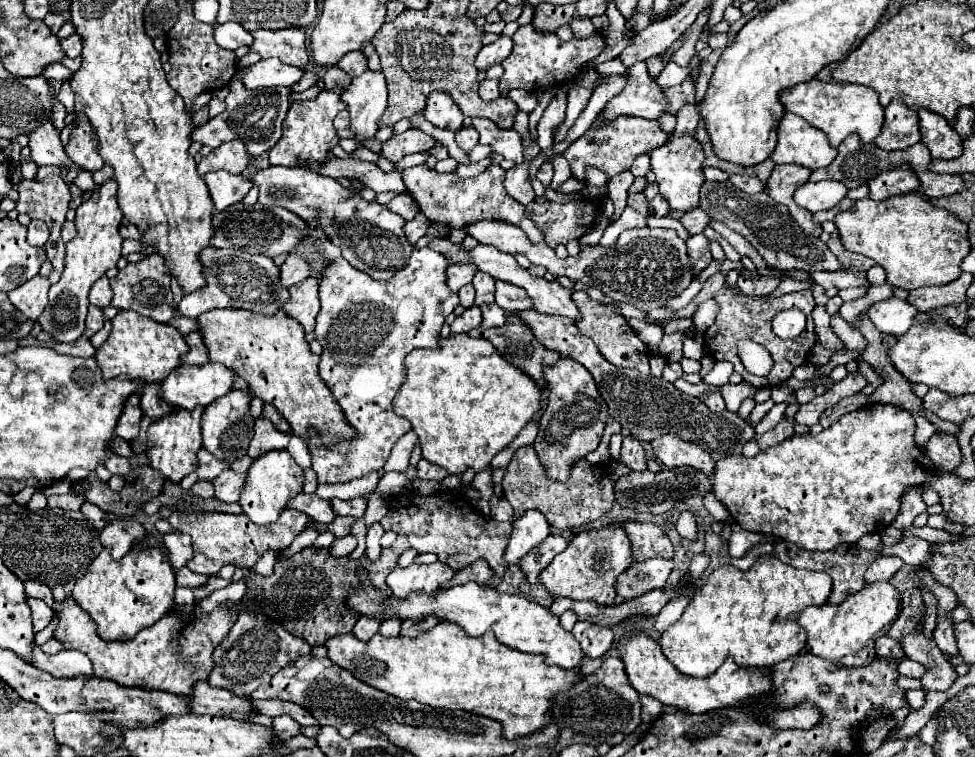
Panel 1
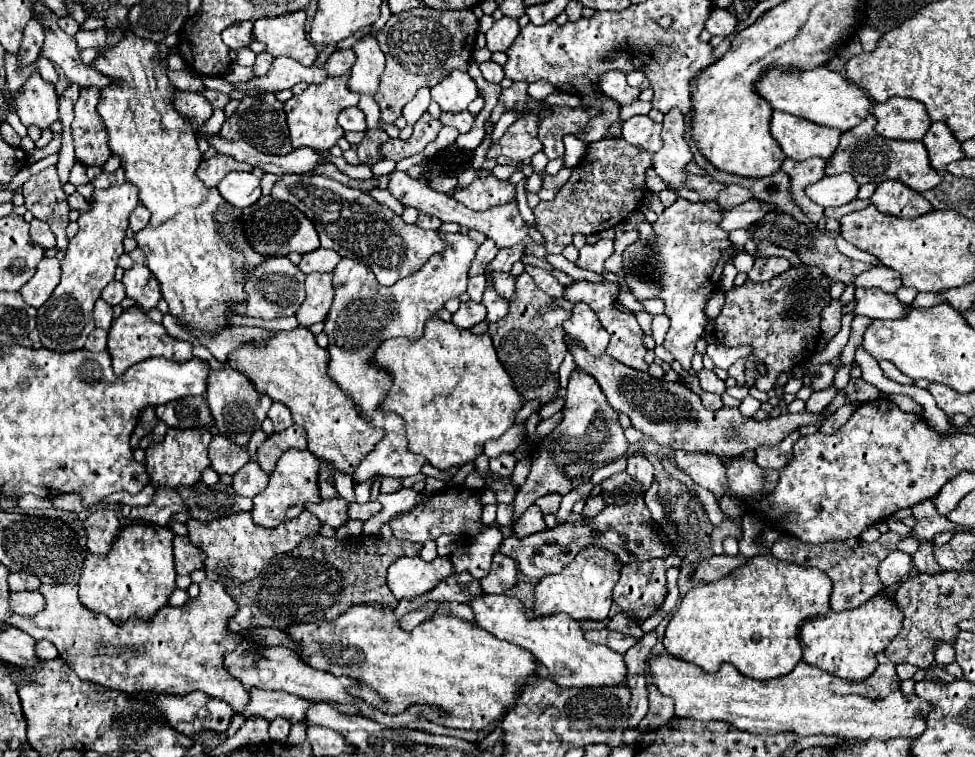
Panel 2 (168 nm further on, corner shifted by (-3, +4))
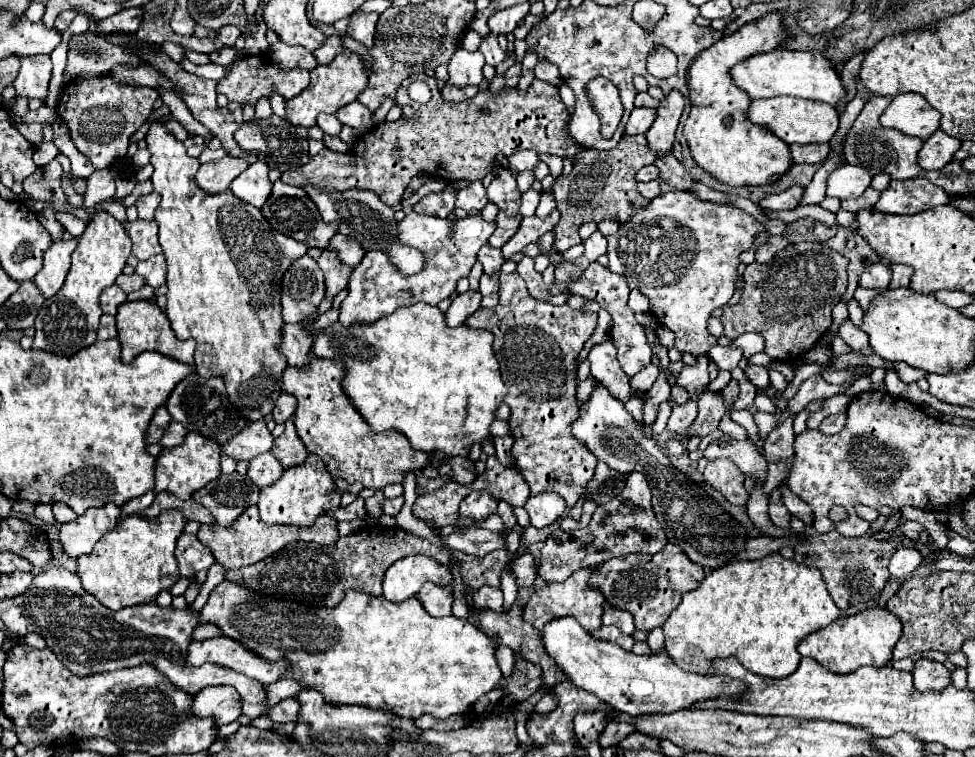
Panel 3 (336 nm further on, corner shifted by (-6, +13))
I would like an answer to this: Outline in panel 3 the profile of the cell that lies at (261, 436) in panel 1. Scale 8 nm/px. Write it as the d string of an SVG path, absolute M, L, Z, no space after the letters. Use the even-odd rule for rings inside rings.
M289 419L289 421L285 423L285 433L275 439L275 443L273 443L273 447L271 447L271 453L277 457L277 461L279 461L283 467L299 465L299 463L305 461L307 449L305 449L303 441L299 439L299 435L297 435L297 431L295 431L293 419Z

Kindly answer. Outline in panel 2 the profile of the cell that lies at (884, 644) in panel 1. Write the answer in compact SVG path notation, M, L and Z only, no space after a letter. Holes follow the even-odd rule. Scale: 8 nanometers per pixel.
M884 652L878 654L878 668L870 678L860 684L846 684L844 680L814 668L806 662L800 662L790 674L774 680L752 680L740 674L732 664L722 664L718 672L704 672L700 666L684 662L680 658L662 654L650 660L652 680L664 696L674 698L678 718L692 718L692 720L720 720L736 730L744 730L750 734L778 734L778 732L792 732L796 736L812 736L812 734L826 734L838 736L844 740L868 740L868 738L918 738L926 730L928 714L932 712L932 704L918 698L916 694L902 694L900 678L896 676L896 666L886 658Z

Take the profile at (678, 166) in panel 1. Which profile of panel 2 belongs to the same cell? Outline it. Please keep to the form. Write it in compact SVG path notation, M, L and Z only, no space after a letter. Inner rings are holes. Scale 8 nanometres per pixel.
M670 110L664 116L662 128L662 148L652 156L652 166L656 174L676 190L684 186L686 180L686 164L692 160L692 152L684 142L684 114L680 110Z

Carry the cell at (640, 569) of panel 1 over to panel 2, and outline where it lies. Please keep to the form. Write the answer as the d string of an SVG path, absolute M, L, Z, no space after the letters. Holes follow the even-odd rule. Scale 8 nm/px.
M672 554L668 558L658 558L658 560L650 560L650 562L636 562L636 564L622 566L620 580L614 586L614 604L618 604L618 608L624 614L632 614L632 618L640 618L640 622L654 616L662 608L664 598L668 594L666 570L680 568L680 564L682 564L682 558L678 554Z

